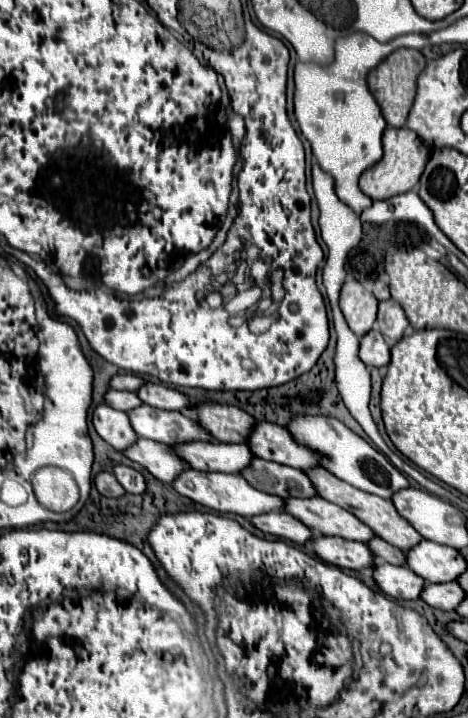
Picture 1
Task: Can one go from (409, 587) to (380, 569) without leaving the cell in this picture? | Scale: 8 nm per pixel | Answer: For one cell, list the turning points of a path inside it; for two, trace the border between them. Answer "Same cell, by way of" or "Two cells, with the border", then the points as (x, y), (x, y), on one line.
Same cell, by way of (403, 580)

